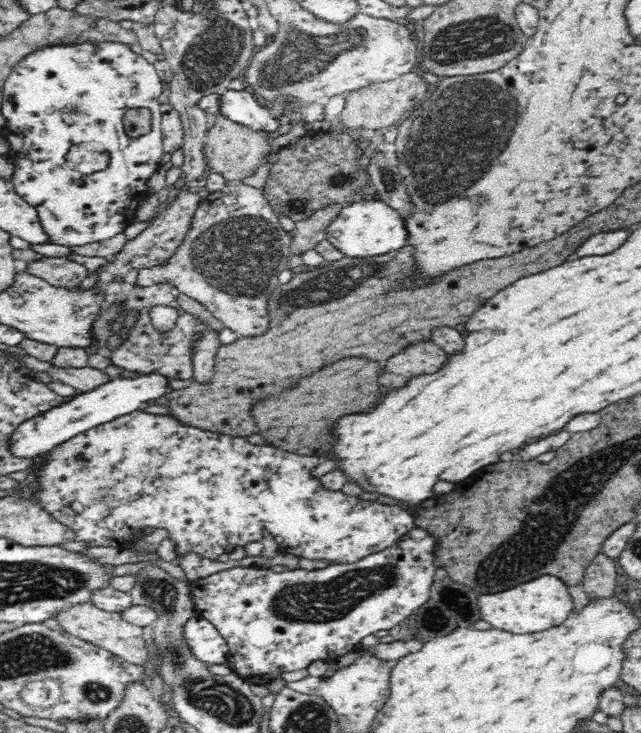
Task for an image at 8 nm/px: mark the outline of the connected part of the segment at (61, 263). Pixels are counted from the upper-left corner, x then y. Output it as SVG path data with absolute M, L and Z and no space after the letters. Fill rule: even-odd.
M43 257L32 261L28 263L26 272L43 277L50 284L63 285L64 288L72 288L89 276L86 266L58 257Z

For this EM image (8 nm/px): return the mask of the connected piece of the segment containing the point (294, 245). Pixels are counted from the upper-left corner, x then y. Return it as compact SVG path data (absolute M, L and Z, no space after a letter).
M340 204L324 207L310 218L295 222L294 239L291 241L291 254L304 254L308 250L315 250L316 246L327 239L327 228L331 221L338 216Z

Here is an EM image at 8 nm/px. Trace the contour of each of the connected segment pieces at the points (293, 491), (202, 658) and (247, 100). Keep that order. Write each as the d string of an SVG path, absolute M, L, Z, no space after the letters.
M140 410L91 428L49 451L47 463L31 475L40 484L40 488L35 489L35 492L32 493L31 499L41 503L56 520L59 520L62 524L67 524L76 533L76 541L83 541L87 543L87 546L112 546L123 549L128 547L133 537L141 535L147 527L153 529L165 528L168 532L168 538L174 542L177 554L197 552L212 560L218 559L221 554L231 553L238 546L244 547L249 542L262 540L262 530L269 530L269 533L281 547L281 551L289 551L292 546L308 544L307 558L310 560L326 560L329 564L352 564L357 560L362 560L364 556L391 547L396 540L404 536L405 532L416 525L414 513L401 505L379 504L375 500L360 500L357 496L344 494L340 489L324 488L321 479L312 478L312 470L318 464L320 464L320 458L317 456L288 452L287 449L274 447L270 444L251 444L244 437L228 436L222 432L196 428L195 425L187 424L179 417L171 414L150 414Z
M197 616L191 617L182 625L181 637L192 652L194 660L206 665L227 664L227 643L208 620Z
M227 89L222 95L220 113L229 120L258 132L264 130L268 136L280 128L280 122L272 117L266 106L260 106L249 91L236 92Z

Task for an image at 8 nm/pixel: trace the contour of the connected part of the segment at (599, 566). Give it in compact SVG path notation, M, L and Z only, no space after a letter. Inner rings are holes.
M602 549L585 568L581 581L586 595L592 600L598 597L612 597L616 588L616 578L616 564Z

